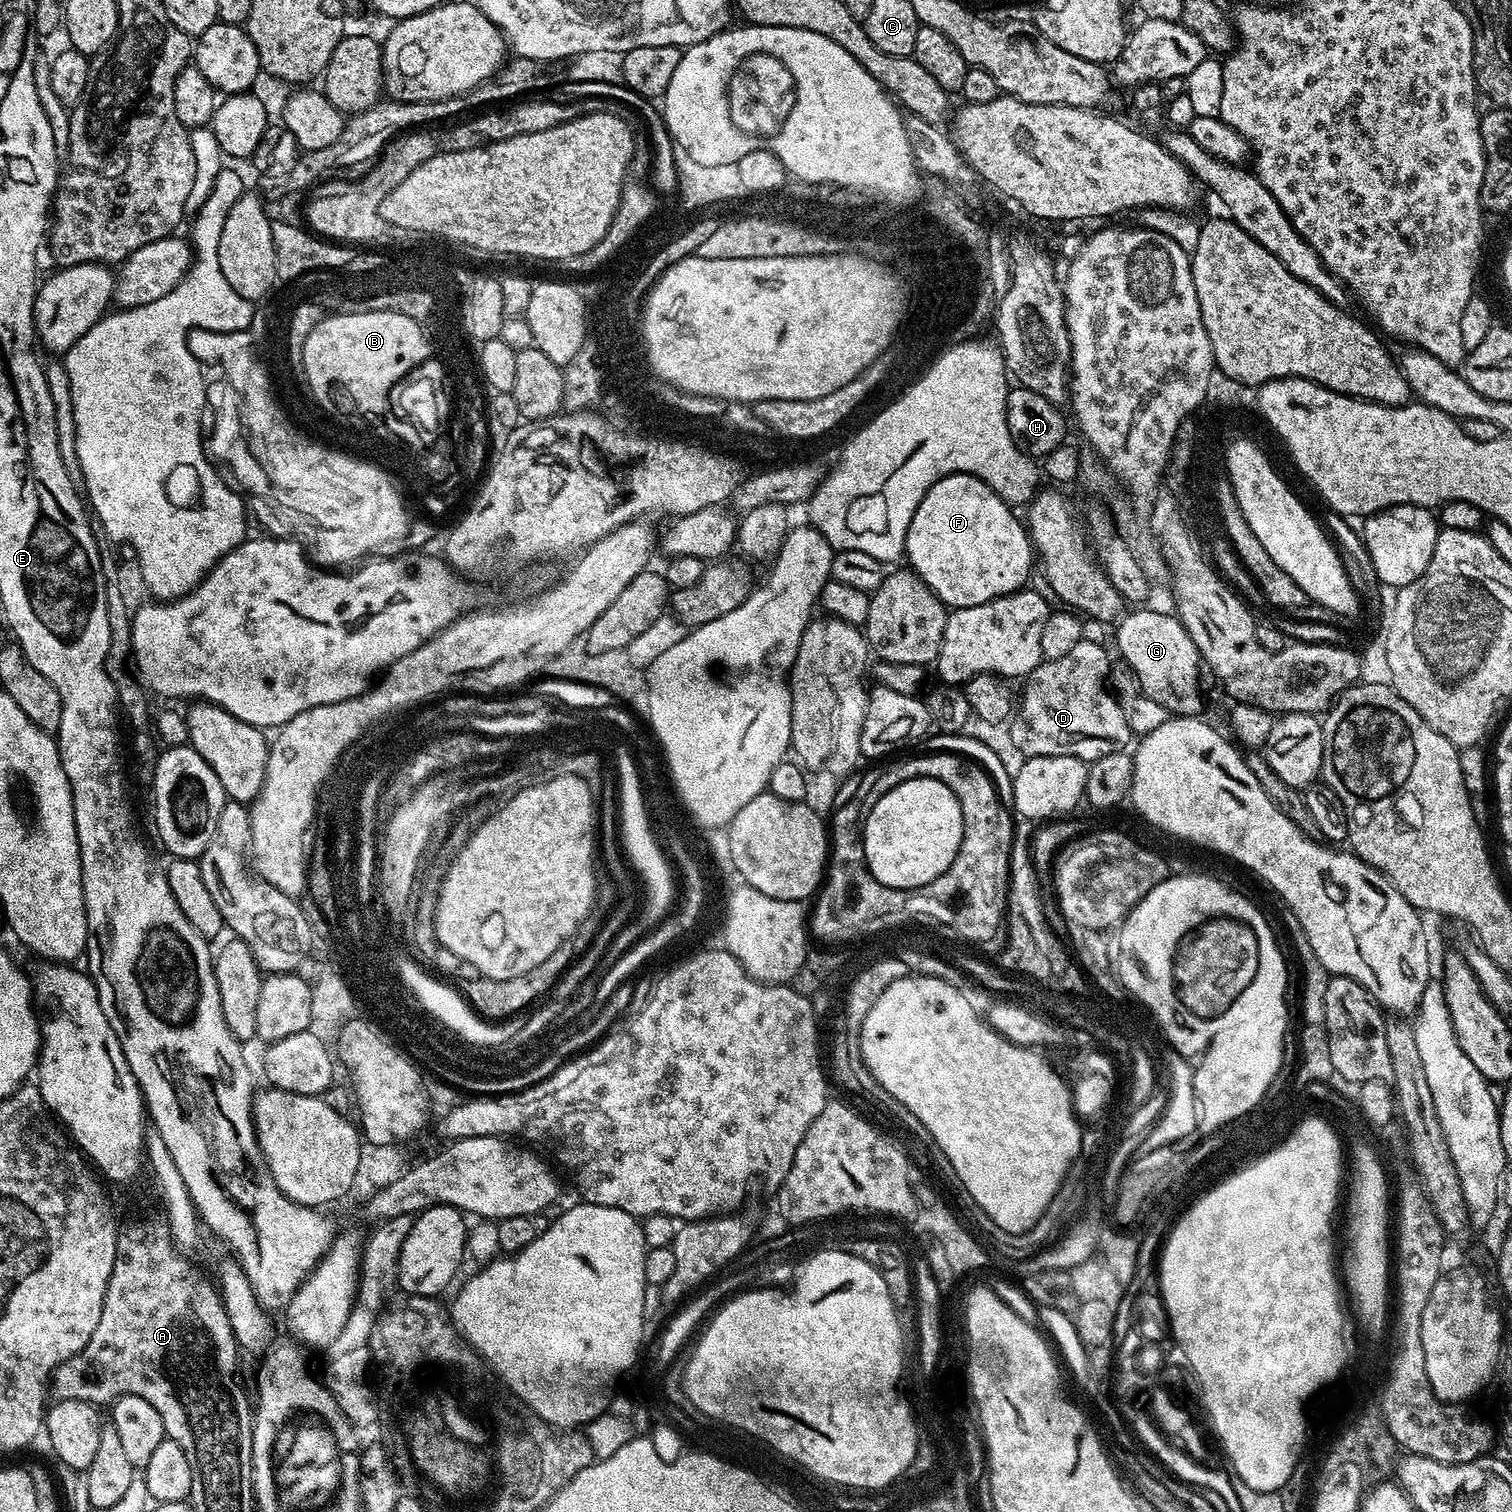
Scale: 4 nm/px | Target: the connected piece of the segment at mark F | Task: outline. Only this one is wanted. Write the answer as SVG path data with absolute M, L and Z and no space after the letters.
M955 472L934 482L910 520L904 546L907 567L952 610L1021 591L1034 568L1034 549L1027 527L1012 512L977 476Z

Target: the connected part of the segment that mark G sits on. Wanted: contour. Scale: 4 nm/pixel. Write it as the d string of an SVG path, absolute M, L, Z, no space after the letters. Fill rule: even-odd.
M1144 610L1121 615L1115 625L1119 659L1132 669L1144 693L1154 698L1154 702L1161 704L1169 714L1199 717L1204 700L1200 697L1202 661L1198 646L1194 646L1190 634L1175 615L1140 611Z

